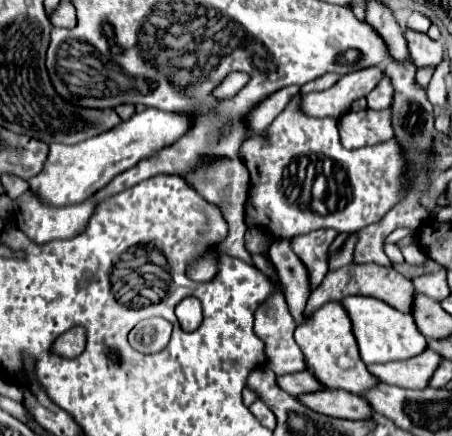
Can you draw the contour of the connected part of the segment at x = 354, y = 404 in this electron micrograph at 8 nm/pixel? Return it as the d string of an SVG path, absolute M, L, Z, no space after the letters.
M320 389L314 393L300 395L298 399L312 411L320 411L322 415L328 415L328 417L368 419L372 415L372 409L360 395L352 395L340 389Z

